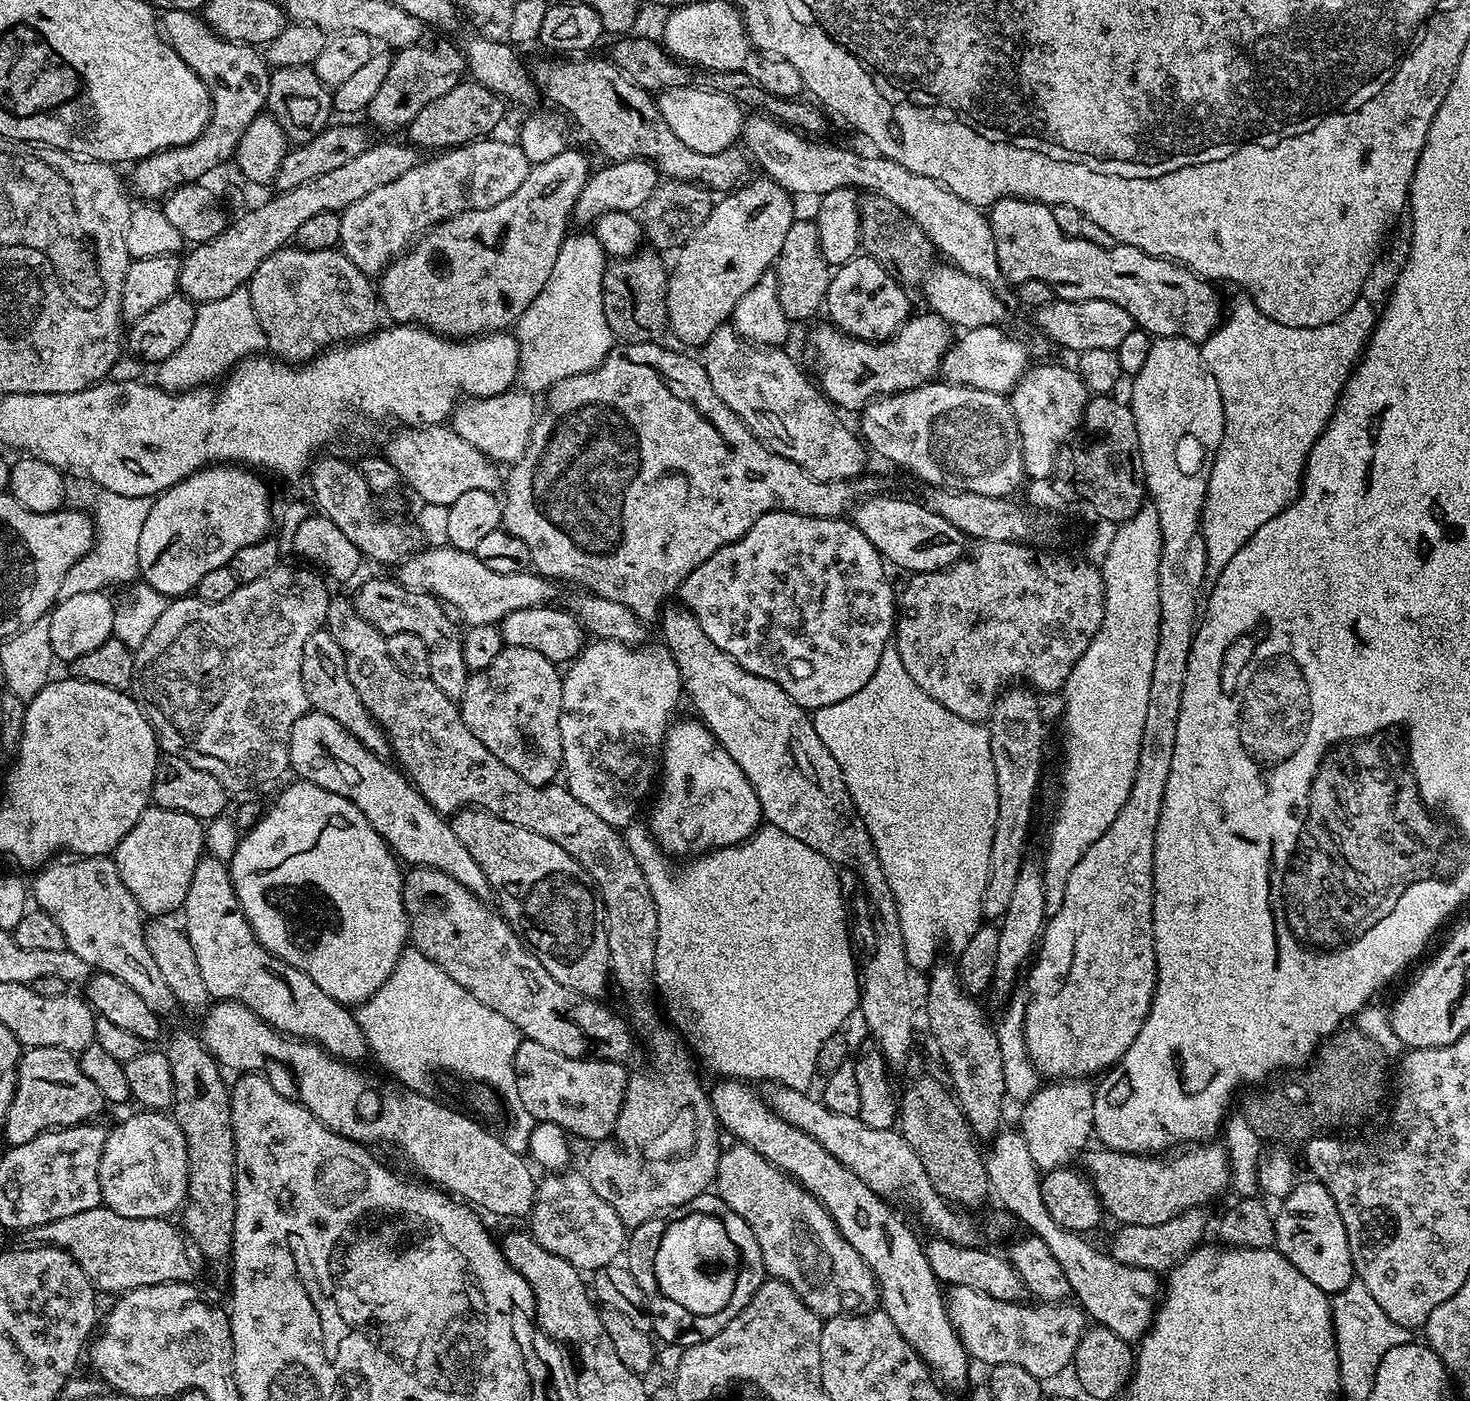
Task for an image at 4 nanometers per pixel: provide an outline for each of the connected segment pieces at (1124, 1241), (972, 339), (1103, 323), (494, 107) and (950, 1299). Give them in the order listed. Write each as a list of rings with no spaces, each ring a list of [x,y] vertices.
[[[1207,1207],[1191,1208],[1178,1214],[1178,1218],[1170,1218],[1170,1222],[1162,1222],[1158,1226],[1119,1225],[1112,1236],[1110,1254],[1126,1266],[1145,1268],[1157,1274],[1167,1273],[1175,1264],[1185,1260],[1192,1251],[1200,1247],[1205,1239],[1204,1231],[1208,1228],[1208,1211]]]
[[[978,326],[969,328],[964,336],[955,341],[944,356],[942,376],[949,384],[961,384],[987,392],[1011,393],[1016,383],[1030,367],[1028,352],[1020,340],[1015,340],[1000,326]]]
[[[1053,298],[1046,306],[1035,309],[1036,324],[1056,344],[1069,348],[1072,354],[1086,350],[1115,350],[1122,338],[1134,330],[1130,314],[1114,302],[1105,300],[1062,300]]]
[[[468,78],[454,86],[454,90],[446,90],[442,98],[434,98],[430,106],[422,106],[418,114],[408,123],[407,139],[417,149],[436,148],[432,150],[447,150],[459,148],[461,144],[473,144],[493,135],[492,132],[504,120],[505,101],[494,95],[486,86],[477,84]]]
[[[951,1286],[946,1292],[948,1320],[954,1326],[958,1338],[964,1344],[969,1357],[973,1361],[981,1360],[985,1366],[1014,1362],[1014,1366],[1023,1366],[1034,1378],[1048,1382],[1072,1363],[1072,1355],[1076,1353],[1078,1342],[1086,1327],[1086,1313],[1075,1302],[1045,1304],[1043,1302],[1006,1302],[998,1298],[990,1298],[986,1294],[978,1294],[978,1290],[969,1290],[966,1286]]]

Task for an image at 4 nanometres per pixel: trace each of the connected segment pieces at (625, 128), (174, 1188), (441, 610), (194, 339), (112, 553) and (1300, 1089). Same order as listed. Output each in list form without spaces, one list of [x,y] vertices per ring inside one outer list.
[[[548,58],[531,65],[530,75],[542,96],[545,96],[561,113],[570,117],[571,123],[576,123],[590,139],[596,143],[596,148],[609,161],[618,160],[649,160],[655,166],[661,177],[669,180],[690,180],[693,184],[703,184],[705,188],[716,194],[727,194],[745,183],[749,175],[750,160],[739,147],[733,146],[718,154],[698,154],[698,150],[690,150],[674,130],[662,118],[660,105],[654,99],[653,93],[636,85],[628,76],[621,72],[618,65],[608,58],[603,60],[588,60],[592,58]]]
[[[140,1110],[137,1116],[128,1116],[115,1129],[109,1131],[108,1141],[102,1150],[102,1158],[98,1162],[98,1182],[100,1183],[100,1199],[114,1214],[122,1214],[122,1218],[168,1218],[171,1212],[179,1213],[183,1209],[184,1201],[188,1199],[188,1147],[182,1130],[176,1125],[171,1115],[160,1110]]]
[[[392,578],[366,581],[354,595],[354,603],[358,614],[366,618],[366,622],[370,622],[370,626],[377,628],[383,636],[418,634],[418,638],[426,642],[426,650],[430,650],[430,679],[438,686],[438,690],[442,690],[442,694],[459,701],[470,675],[466,658],[462,658],[464,637],[461,625],[439,598],[428,592],[415,592],[400,583],[399,579]]]
[[[242,287],[234,290],[234,294],[226,294],[226,298],[214,298],[214,302],[197,307],[194,327],[190,329],[186,342],[182,342],[170,358],[159,361],[157,368],[160,369],[154,380],[159,387],[175,393],[208,386],[227,376],[240,361],[263,353],[267,346],[258,314],[254,314],[254,302],[250,302],[247,287]]]
[[[101,491],[96,505],[90,508],[94,525],[92,548],[62,578],[59,599],[71,598],[74,594],[85,594],[91,591],[104,592],[111,584],[131,585],[139,577],[138,538],[142,535],[142,525],[146,514],[150,514],[153,502],[151,496],[123,496],[113,492]]]
[[[1357,1027],[1349,1028],[1349,1032],[1340,1030],[1327,1037],[1316,1049],[1314,1062],[1293,1071],[1289,1080],[1273,1088],[1265,1087],[1260,1090],[1265,1092],[1250,1097],[1242,1105],[1246,1121],[1260,1140],[1300,1146],[1317,1134],[1339,1129],[1336,1127],[1343,1116],[1351,1112],[1368,1112],[1379,1106],[1384,1096],[1384,1083],[1390,1080],[1389,1061],[1377,1042]]]

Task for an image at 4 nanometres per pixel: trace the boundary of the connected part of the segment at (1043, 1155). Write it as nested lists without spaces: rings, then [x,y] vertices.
[[[1060,1078],[1045,1083],[1023,1105],[1022,1110],[1024,1117],[1018,1124],[1018,1130],[1026,1138],[1026,1150],[1030,1150],[1030,1158],[1034,1158],[1037,1168],[1041,1170],[1067,1165],[1076,1155],[1077,1159],[1093,1139],[1094,1088],[1087,1079]]]

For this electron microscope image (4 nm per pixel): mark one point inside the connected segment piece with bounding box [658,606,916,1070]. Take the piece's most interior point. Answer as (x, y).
(800, 788)

